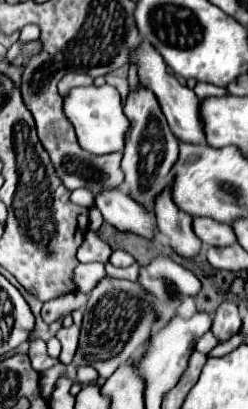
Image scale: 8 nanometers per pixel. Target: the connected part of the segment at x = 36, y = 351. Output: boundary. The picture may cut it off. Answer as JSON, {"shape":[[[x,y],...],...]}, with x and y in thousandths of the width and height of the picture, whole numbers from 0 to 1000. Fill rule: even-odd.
{"shape":[[[129,829],[121,834],[121,883],[129,883],[129,897],[153,907],[153,912],[169,912],[169,907],[185,907],[185,902],[202,902],[202,897],[218,897],[226,888],[234,888],[234,878],[210,878],[202,868],[194,868],[194,858],[185,858],[185,839],[177,834],[161,834],[161,829]]]}

